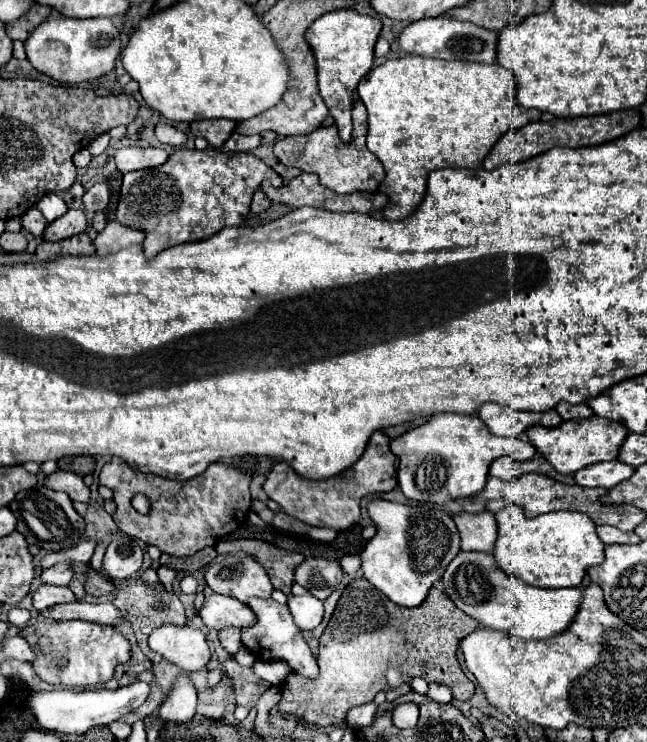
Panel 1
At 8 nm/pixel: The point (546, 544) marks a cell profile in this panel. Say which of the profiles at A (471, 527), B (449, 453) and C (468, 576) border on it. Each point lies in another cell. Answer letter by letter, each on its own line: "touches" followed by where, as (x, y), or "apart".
A: touches (497, 533)
B: apart
C: touches (527, 583)

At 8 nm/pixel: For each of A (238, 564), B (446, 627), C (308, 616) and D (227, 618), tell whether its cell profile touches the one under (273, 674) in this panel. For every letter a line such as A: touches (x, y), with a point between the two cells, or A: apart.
A: apart
B: touches (285, 678)
C: apart
D: apart

